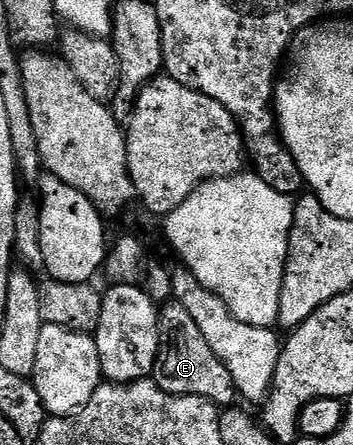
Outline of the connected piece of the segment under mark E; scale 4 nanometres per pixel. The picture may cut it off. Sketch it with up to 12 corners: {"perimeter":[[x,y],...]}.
{"perimeter":[[179,302],[159,311],[153,381],[220,408],[237,395]]}

